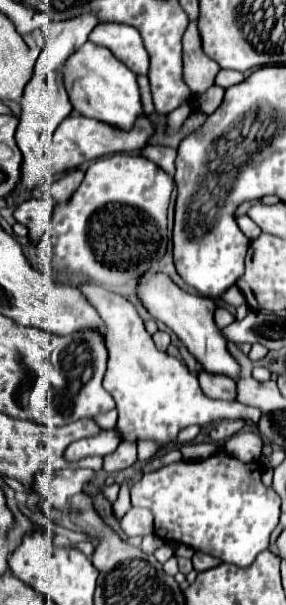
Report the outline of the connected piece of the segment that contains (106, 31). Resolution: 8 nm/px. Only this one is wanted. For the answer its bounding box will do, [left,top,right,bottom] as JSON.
[89,22,149,74]

